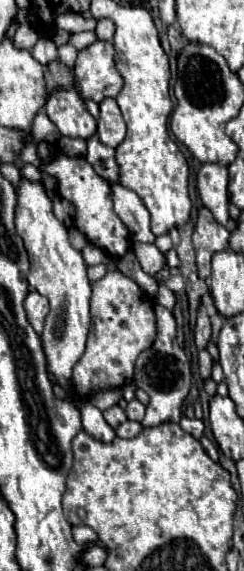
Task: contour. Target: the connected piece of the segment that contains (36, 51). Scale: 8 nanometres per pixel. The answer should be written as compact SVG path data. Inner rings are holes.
M38 39L38 43L32 47L32 55L36 61L40 61L42 65L48 65L50 61L54 61L58 57L56 53L56 45L52 43L52 39Z

